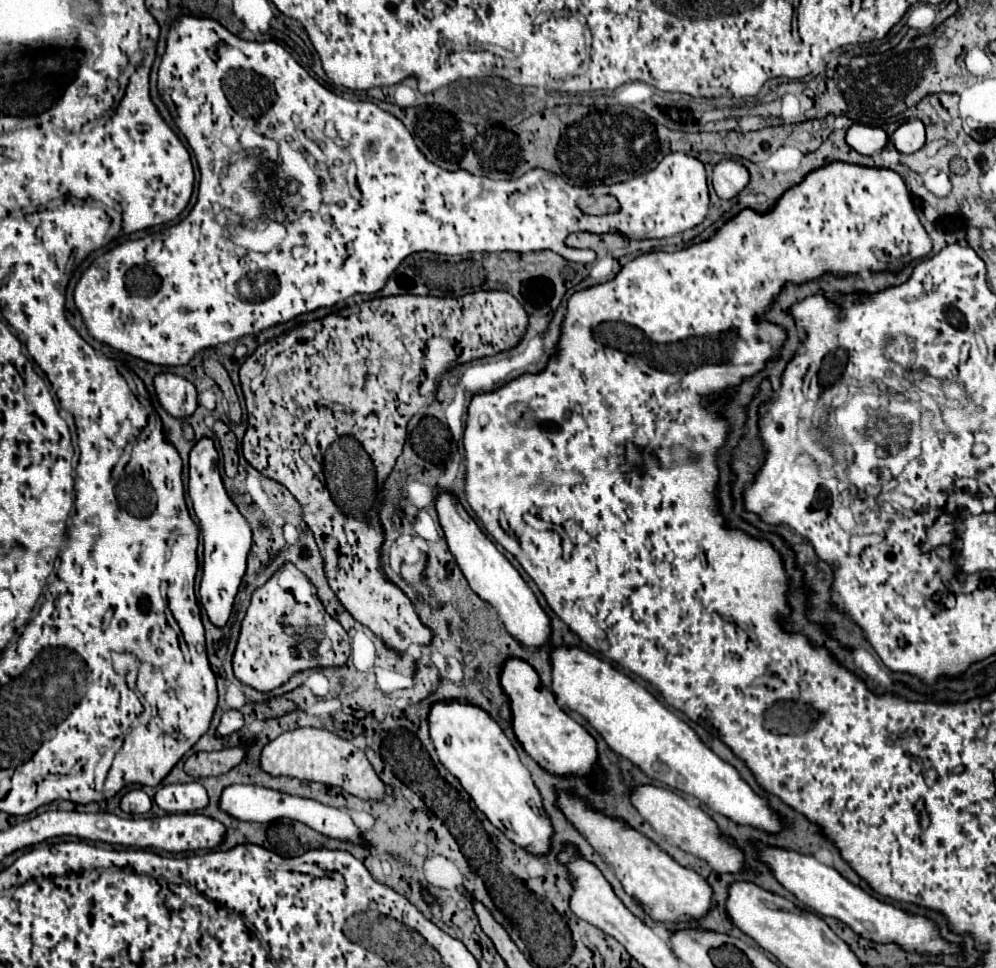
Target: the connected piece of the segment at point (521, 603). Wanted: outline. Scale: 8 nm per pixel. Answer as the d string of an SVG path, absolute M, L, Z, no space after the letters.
M438 492L436 496L436 512L440 526L444 530L444 538L452 556L456 558L462 574L466 576L470 588L488 604L492 604L504 622L506 630L526 648L542 646L550 636L550 618L540 608L534 592L528 588L518 570L504 558L504 554L490 542L490 538L478 528L472 516L464 510L458 498L450 492Z

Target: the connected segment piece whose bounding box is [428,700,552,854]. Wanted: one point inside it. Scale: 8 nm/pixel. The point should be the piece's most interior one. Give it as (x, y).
(472, 747)

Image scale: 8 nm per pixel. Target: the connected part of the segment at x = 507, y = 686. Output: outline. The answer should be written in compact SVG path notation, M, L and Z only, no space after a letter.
M508 658L500 672L500 684L504 694L510 698L512 710L512 728L522 744L522 748L548 772L564 776L564 774L580 774L588 776L596 762L596 742L594 738L574 722L558 704L552 692L542 688L538 672L520 658Z

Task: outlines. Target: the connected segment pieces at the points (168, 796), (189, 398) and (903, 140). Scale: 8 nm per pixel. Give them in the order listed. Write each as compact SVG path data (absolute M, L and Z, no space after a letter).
M170 784L158 788L154 802L166 812L196 812L208 804L208 794L202 784Z
M162 372L154 378L154 388L160 404L164 410L174 418L188 418L194 414L196 402L196 388L182 376Z
M918 118L904 122L894 132L894 148L898 152L916 152L924 146L924 142L926 142L924 124Z

